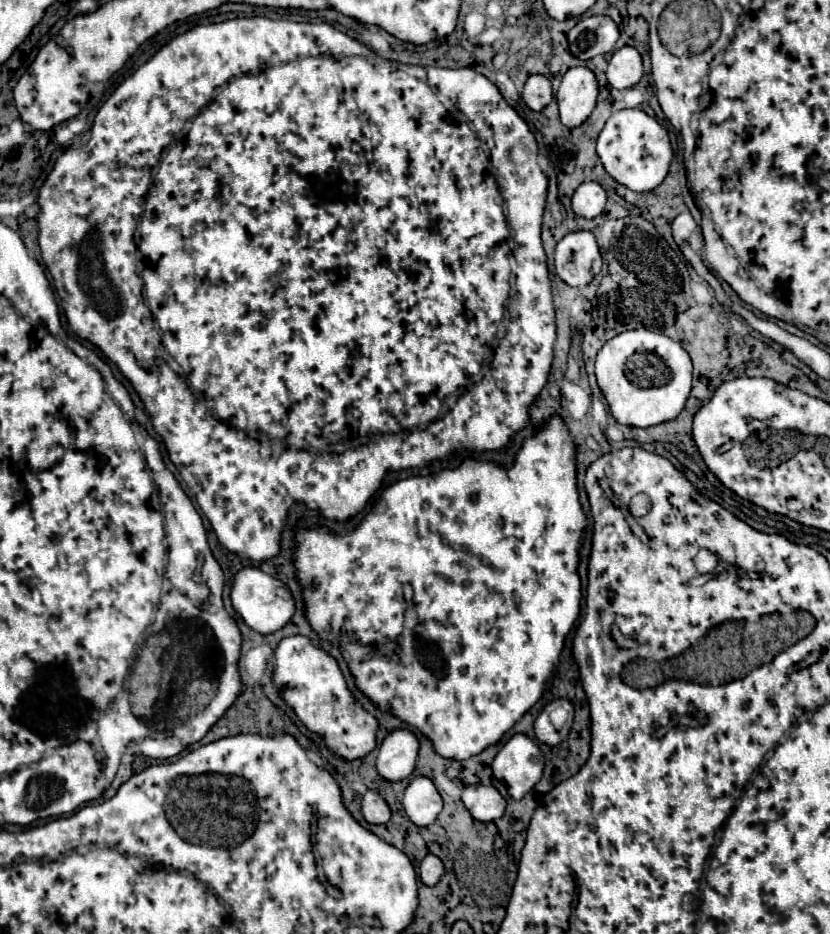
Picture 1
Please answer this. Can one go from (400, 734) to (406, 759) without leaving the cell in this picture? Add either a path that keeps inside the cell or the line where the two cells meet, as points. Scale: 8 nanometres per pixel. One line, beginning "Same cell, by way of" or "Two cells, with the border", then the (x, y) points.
Same cell, by way of (407, 747)

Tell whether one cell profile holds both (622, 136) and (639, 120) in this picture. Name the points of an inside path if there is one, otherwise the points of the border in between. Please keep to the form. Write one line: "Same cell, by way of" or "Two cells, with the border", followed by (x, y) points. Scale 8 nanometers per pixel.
Same cell, by way of (630, 129)

